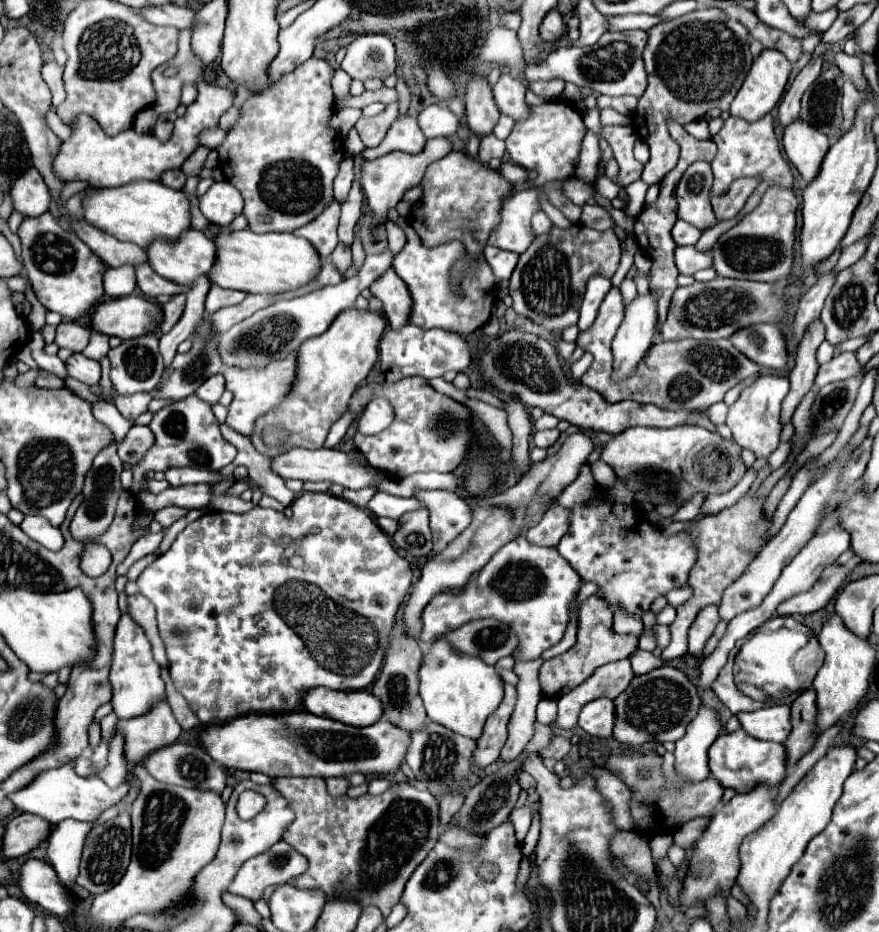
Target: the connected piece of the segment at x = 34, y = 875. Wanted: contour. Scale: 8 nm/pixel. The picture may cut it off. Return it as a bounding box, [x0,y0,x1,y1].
[19,860,75,916]

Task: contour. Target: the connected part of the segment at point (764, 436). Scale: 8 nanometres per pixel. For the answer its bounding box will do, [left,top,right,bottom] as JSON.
[727,374,789,458]

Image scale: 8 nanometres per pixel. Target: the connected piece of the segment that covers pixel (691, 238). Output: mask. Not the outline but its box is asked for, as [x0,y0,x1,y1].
[673,220,701,246]

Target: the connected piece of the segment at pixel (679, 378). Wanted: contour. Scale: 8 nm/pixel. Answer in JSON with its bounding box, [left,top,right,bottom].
[577,288,759,410]

